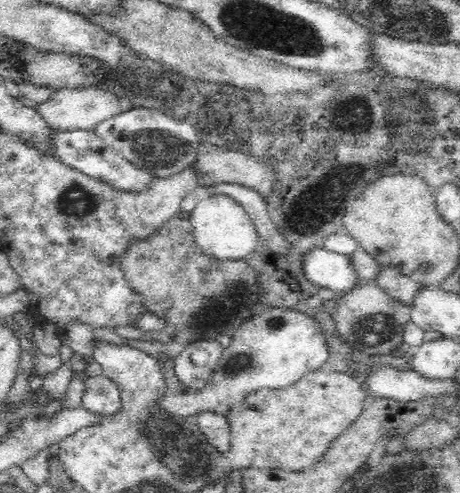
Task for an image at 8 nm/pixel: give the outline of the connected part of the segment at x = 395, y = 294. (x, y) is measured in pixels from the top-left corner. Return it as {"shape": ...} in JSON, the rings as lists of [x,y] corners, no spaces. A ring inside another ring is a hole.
{"shape":[[[386,267],[381,269],[377,280],[378,284],[388,295],[391,295],[398,302],[402,302],[408,307],[412,307],[416,296],[420,290],[428,288],[428,285],[418,283],[411,277],[402,275],[398,268]]]}

